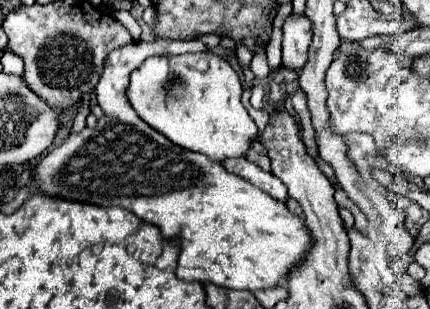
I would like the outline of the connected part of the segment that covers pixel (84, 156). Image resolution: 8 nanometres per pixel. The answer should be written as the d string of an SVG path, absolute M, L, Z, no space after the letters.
M157 37L152 43L135 42L110 52L104 64L102 78L96 86L96 100L104 116L98 118L98 124L94 128L86 126L82 132L68 134L68 138L58 148L54 148L40 160L32 176L32 182L36 182L32 194L74 200L104 208L120 206L134 212L140 220L154 224L164 238L180 240L180 254L176 266L176 276L180 280L202 284L210 282L222 288L250 290L250 292L260 288L272 288L278 286L288 276L290 268L304 258L304 250L308 250L312 244L312 238L306 236L302 218L292 216L286 204L272 200L266 192L260 192L260 188L252 188L252 184L240 180L240 176L228 174L222 164L172 144L166 136L150 128L146 122L142 122L142 118L134 112L134 108L128 104L126 98L130 74L148 56L202 52L202 50L208 50L208 46L200 40L178 42Z

